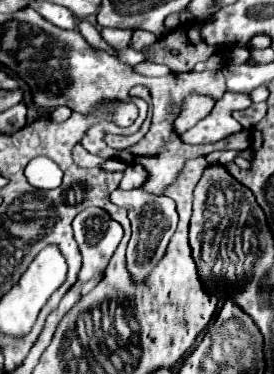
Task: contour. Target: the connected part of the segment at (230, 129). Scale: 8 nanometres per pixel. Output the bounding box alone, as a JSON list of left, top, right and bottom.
[181,92,253,143]

